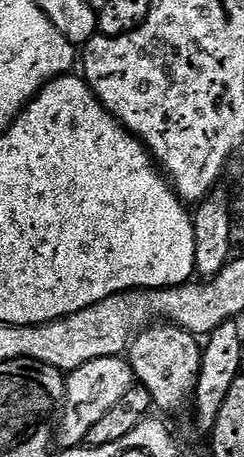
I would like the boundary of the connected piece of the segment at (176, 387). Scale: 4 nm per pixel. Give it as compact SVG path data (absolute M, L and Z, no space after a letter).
M161 323L144 330L128 346L126 360L132 367L133 378L150 391L150 399L157 410L176 413L196 396L196 384L202 363L202 345L193 334L176 325Z

